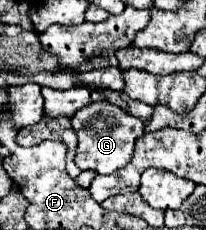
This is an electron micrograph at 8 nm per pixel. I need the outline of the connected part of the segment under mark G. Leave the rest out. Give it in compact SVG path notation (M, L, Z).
M100 100L72 116L72 128L78 136L78 150L76 150L76 166L80 170L96 170L98 174L112 174L124 168L132 160L134 142L144 134L142 122L128 112L120 110L118 106Z

